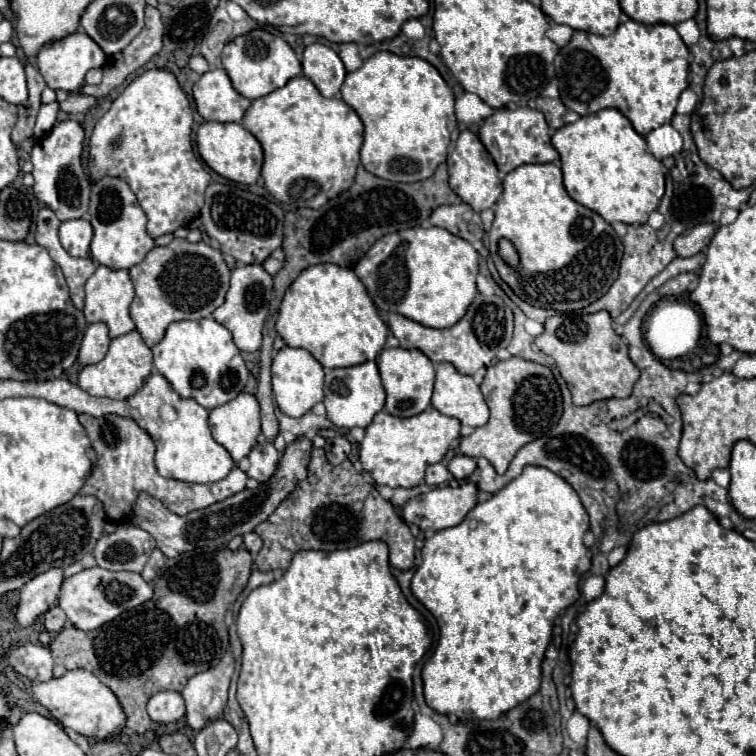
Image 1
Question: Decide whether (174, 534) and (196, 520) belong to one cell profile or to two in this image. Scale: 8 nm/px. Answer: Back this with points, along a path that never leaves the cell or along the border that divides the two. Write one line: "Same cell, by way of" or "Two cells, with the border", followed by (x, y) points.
Same cell, by way of (187, 534)

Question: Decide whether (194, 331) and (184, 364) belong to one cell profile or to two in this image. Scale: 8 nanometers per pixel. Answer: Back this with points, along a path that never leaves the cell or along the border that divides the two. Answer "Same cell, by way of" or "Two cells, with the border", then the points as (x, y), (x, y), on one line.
Same cell, by way of (191, 350)

